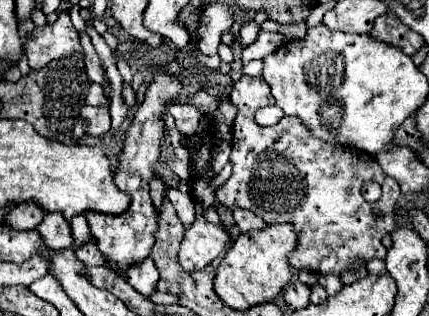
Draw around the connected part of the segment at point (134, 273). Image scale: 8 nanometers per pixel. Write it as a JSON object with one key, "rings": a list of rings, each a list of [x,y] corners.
{"rings":[[[145,258],[139,266],[133,266],[129,272],[125,272],[125,280],[143,296],[151,296],[155,292],[159,272],[151,258]]]}

